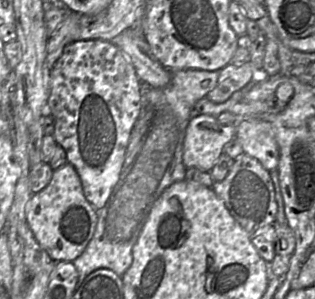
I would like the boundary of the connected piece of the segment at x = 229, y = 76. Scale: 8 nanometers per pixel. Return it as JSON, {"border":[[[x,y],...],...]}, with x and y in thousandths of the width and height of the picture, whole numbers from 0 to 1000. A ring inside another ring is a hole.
{"border":[[[797,201],[778,211],[733,204],[698,234],[689,284],[654,328],[679,344],[717,341],[746,308],[803,268],[813,237],[819,234]]]}

